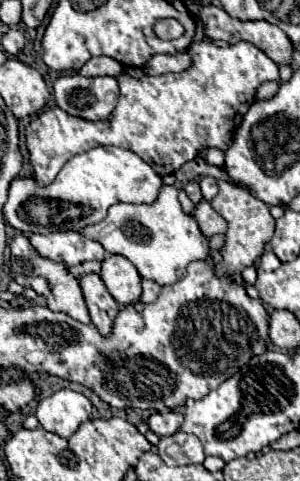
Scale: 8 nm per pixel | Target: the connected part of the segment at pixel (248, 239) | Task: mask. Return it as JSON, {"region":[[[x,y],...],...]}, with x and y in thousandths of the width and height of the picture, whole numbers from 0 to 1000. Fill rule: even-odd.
{"region":[[[727,376],[733,397],[727,405],[707,414],[707,430],[713,439],[727,439],[753,459],[760,459],[760,480],[753,480],[753,509],[733,518],[740,522],[740,547],[720,551],[727,572],[760,572],[780,584],[800,584],[800,568],[847,551],[853,538],[873,530],[880,509],[907,497],[913,489],[913,451],[893,439],[887,422],[867,422],[867,414],[853,414],[847,405],[833,405],[827,397],[767,385],[753,376]]]}

